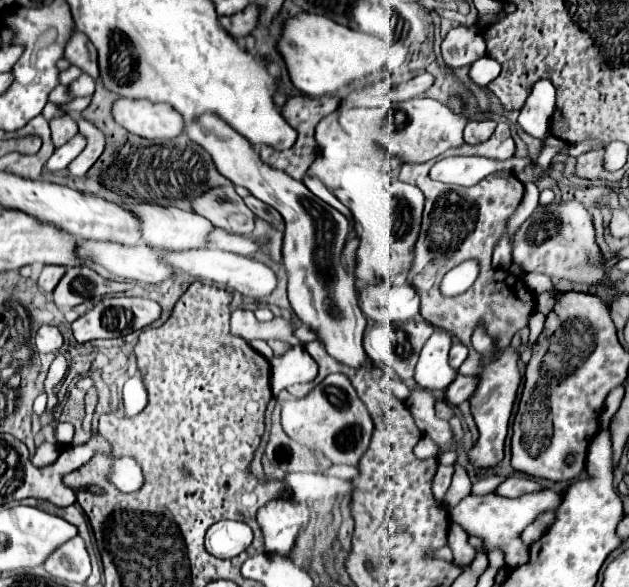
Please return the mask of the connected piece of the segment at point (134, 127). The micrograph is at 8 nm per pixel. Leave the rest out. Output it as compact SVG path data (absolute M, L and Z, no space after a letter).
M119 98L115 100L111 114L117 124L141 138L167 140L183 132L183 116L177 110L173 110L173 106Z

